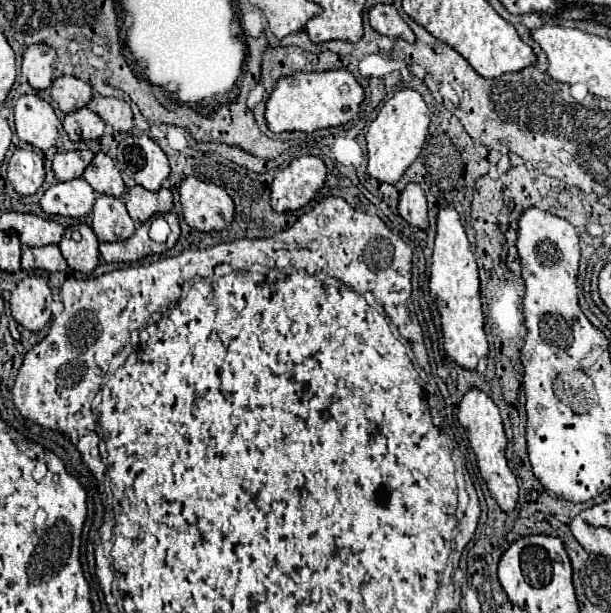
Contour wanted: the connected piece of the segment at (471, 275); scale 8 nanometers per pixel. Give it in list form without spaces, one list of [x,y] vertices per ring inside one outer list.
[[[446,207],[438,213],[438,231],[436,231],[436,245],[432,257],[432,273],[430,273],[430,293],[438,301],[436,305],[442,315],[442,337],[448,357],[456,365],[468,371],[476,371],[478,361],[488,357],[488,339],[484,333],[478,265],[474,253],[470,251],[470,241],[464,233],[460,217],[452,207]]]

